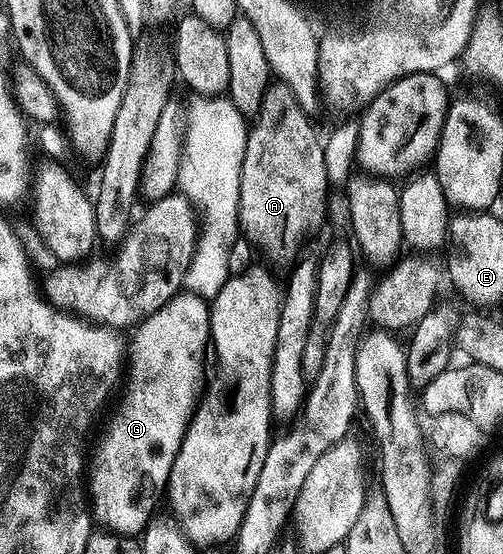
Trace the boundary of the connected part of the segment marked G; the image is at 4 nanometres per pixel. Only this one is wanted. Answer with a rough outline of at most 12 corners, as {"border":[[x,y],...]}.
{"border":[[178,293],[126,347],[86,467],[95,522],[136,537],[205,390],[209,304]]}

